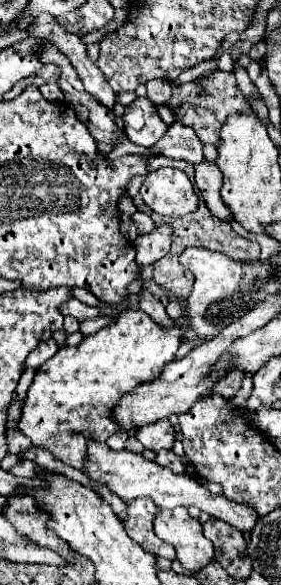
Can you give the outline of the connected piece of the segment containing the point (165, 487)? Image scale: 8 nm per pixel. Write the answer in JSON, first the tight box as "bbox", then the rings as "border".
{"bbox":[83,445,259,531],"border":[[[91,445],[89,457],[87,457],[87,469],[83,469],[83,471],[93,481],[109,485],[109,489],[125,501],[133,501],[137,497],[149,497],[161,509],[197,507],[199,511],[209,513],[217,519],[223,519],[241,531],[253,529],[255,521],[259,519],[255,509],[245,507],[241,503],[235,503],[235,501],[229,501],[223,495],[213,495],[209,489],[205,489],[201,483],[189,479],[185,473],[183,475],[171,473],[169,469],[155,465],[155,461],[147,461],[147,459],[143,459],[143,455],[135,455],[129,451],[111,451],[107,445]]]}

